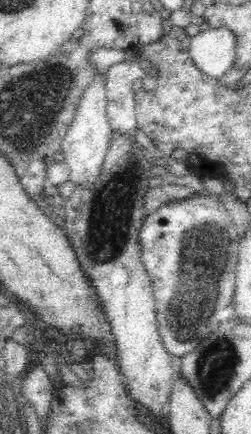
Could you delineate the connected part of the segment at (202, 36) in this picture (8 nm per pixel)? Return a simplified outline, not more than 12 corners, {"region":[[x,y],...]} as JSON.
{"region":[[226,27],[191,38],[189,54],[218,80],[234,63],[235,36]]}

